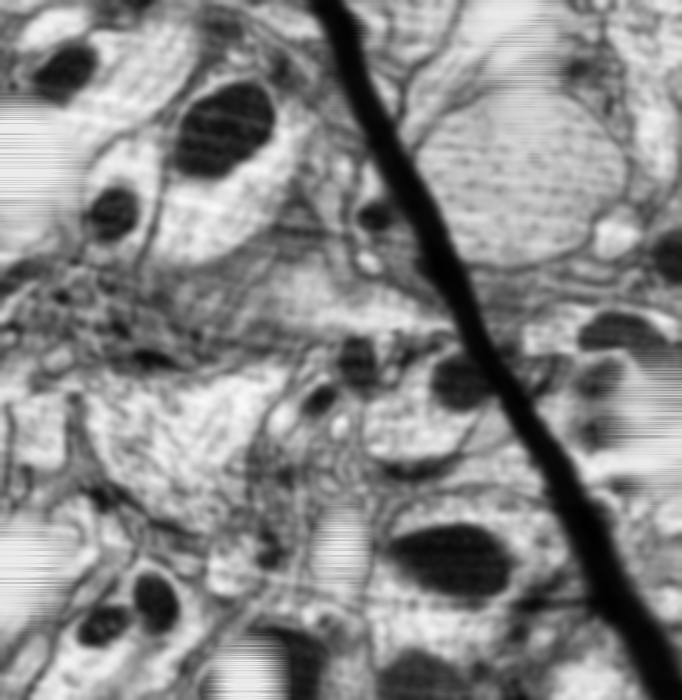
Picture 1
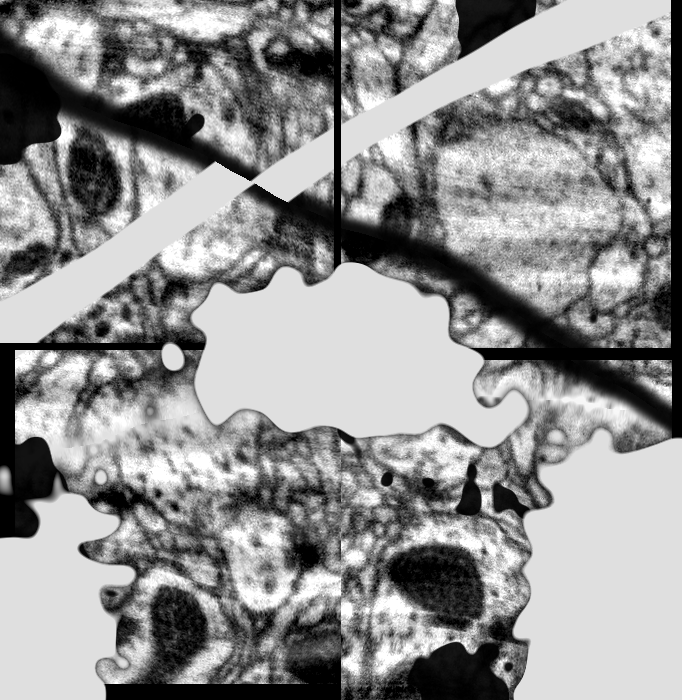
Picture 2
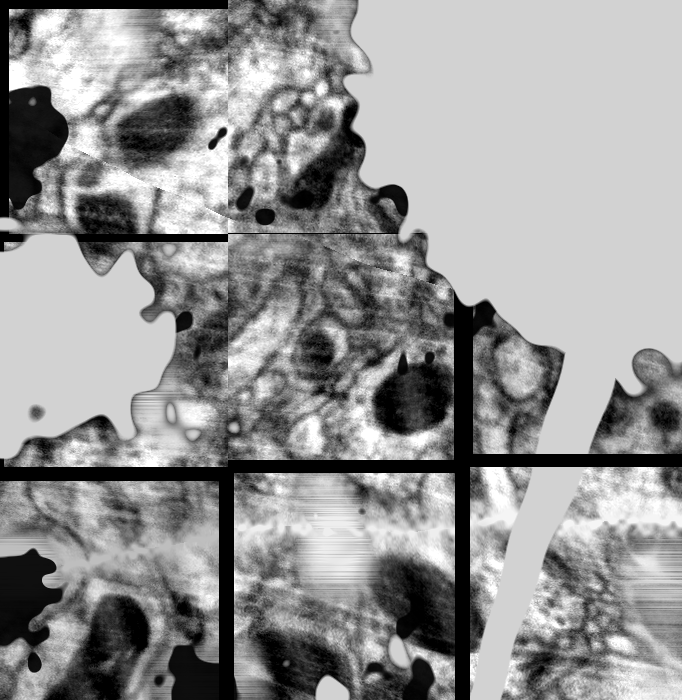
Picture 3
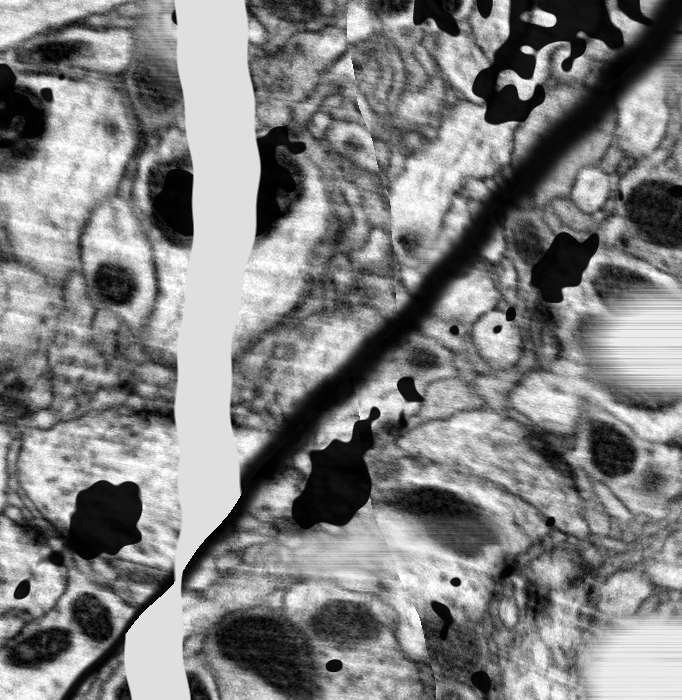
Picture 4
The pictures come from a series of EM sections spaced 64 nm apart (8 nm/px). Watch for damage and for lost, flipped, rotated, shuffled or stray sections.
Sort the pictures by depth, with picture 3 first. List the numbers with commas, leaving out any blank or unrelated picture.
3, 2, 1, 4

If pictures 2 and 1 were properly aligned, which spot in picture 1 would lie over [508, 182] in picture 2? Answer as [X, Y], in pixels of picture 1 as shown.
[508, 136]

